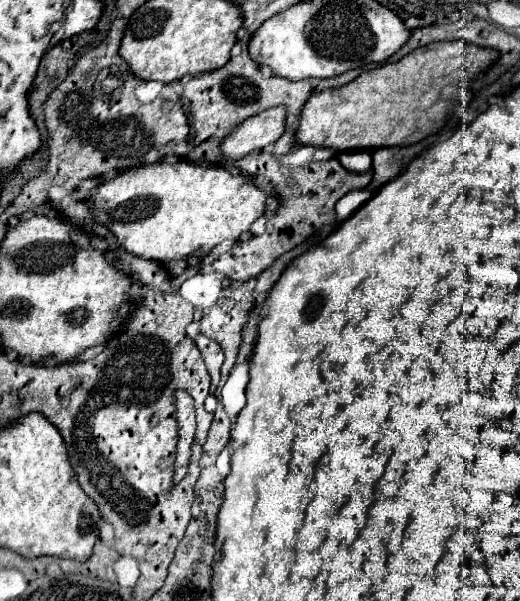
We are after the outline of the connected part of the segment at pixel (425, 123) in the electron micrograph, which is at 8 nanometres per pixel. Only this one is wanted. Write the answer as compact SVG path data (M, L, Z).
M466 40L432 42L398 62L360 74L346 86L312 94L300 112L294 138L300 146L330 148L338 152L416 144L442 128L454 103L468 106L468 101L442 97L444 88L469 86L469 94L472 94L473 82L496 58L498 54L492 48L480 48Z

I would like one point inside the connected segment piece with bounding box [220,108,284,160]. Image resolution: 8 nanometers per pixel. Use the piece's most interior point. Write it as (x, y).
(253, 134)

